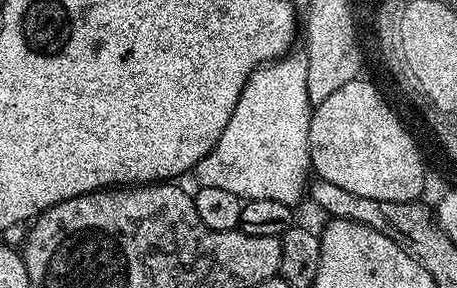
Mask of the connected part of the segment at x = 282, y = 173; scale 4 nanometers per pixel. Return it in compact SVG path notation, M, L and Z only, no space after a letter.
M293 49L290 50L288 53L281 56L280 59L264 64L259 68L259 70L254 71L253 76L249 78L247 81L247 85L243 85L243 93L239 93L239 102L235 104L235 113L231 113L231 121L227 121L227 129L223 129L223 137L219 137L219 141L215 141L215 145L211 149L211 153L207 157L203 157L203 161L199 161L195 168L195 176L197 175L197 183L200 184L202 187L214 187L215 189L228 189L231 193L235 193L239 196L242 201L248 201L251 199L258 199L259 201L283 201L283 205L287 205L288 207L293 207L297 205L297 202L300 201L301 195L302 199L303 196L306 194L307 191L307 184L310 182L311 179L311 164L309 162L309 128L308 126L303 125L303 115L301 119L301 99L303 103L303 96L305 95L305 90L307 89L307 57L305 56L304 50L301 49Z

